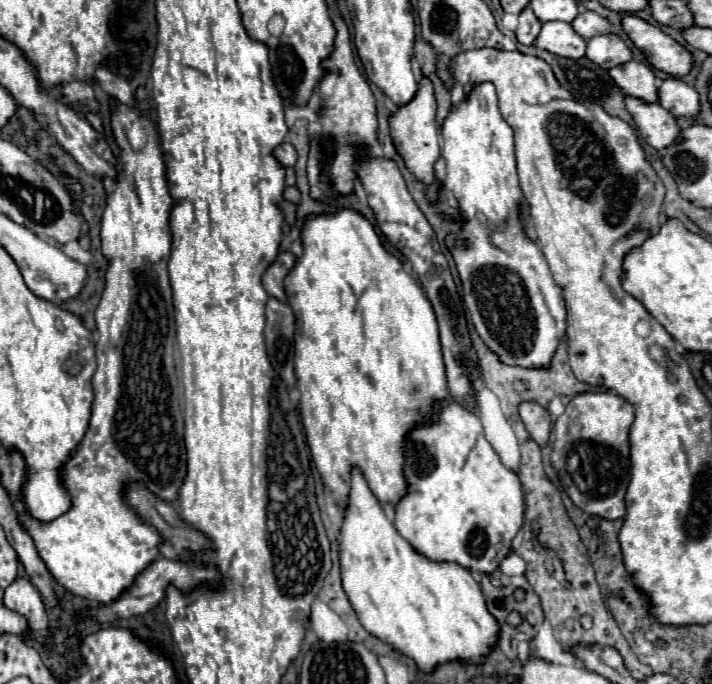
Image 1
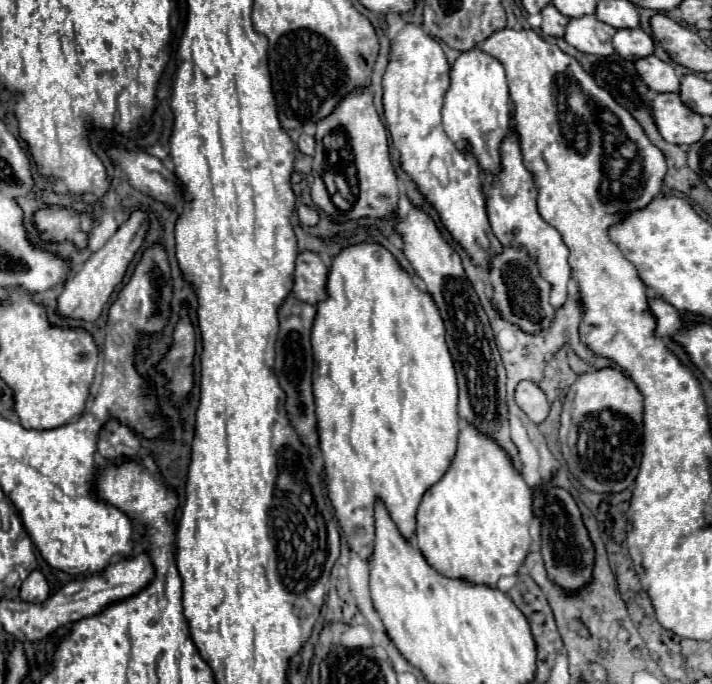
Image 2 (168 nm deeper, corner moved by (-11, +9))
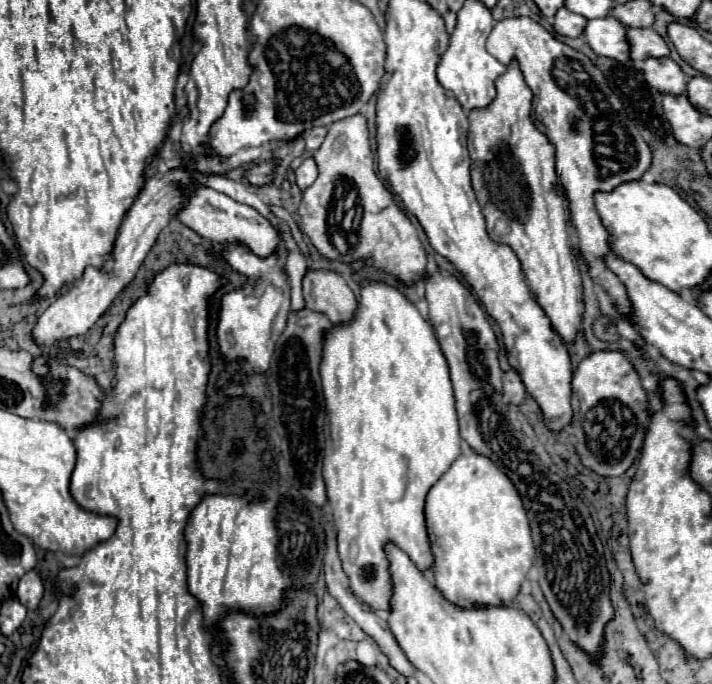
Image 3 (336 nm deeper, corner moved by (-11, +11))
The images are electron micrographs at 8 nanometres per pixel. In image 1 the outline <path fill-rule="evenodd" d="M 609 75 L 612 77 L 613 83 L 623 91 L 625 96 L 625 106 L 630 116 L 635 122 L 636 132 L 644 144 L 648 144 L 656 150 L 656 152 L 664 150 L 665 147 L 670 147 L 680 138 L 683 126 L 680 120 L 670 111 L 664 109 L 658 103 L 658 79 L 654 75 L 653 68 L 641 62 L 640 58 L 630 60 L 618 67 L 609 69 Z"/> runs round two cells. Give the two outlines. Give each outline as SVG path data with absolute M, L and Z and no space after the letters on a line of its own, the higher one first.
M640 58L609 69L609 75L625 95L637 97L646 103L658 102L659 81L653 68L641 62Z
M625 96L625 106L635 122L636 132L644 144L656 152L670 147L680 138L680 120L660 103L646 103L637 97Z

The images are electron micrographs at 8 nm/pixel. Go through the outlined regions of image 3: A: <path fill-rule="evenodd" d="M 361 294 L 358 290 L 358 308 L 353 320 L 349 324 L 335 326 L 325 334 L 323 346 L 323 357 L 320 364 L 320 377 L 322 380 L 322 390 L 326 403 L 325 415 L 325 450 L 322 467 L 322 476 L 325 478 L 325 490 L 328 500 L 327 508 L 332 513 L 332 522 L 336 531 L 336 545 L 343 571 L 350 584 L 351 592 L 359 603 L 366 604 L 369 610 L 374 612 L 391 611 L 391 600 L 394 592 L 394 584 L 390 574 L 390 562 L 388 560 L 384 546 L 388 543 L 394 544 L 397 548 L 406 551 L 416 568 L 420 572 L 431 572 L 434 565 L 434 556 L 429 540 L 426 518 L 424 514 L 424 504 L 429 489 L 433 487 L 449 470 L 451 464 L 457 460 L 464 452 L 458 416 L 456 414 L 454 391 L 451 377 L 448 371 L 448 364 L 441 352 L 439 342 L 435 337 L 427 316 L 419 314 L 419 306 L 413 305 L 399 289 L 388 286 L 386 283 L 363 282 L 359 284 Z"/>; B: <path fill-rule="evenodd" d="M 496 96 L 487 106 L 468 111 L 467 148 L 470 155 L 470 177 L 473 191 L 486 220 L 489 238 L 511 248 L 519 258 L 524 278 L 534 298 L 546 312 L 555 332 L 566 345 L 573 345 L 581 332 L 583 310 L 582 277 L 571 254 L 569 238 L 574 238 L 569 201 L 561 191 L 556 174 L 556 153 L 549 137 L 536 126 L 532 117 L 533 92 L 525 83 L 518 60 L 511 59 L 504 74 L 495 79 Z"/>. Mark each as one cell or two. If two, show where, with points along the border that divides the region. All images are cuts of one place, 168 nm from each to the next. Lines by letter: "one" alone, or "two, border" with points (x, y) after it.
A: one
B: one

